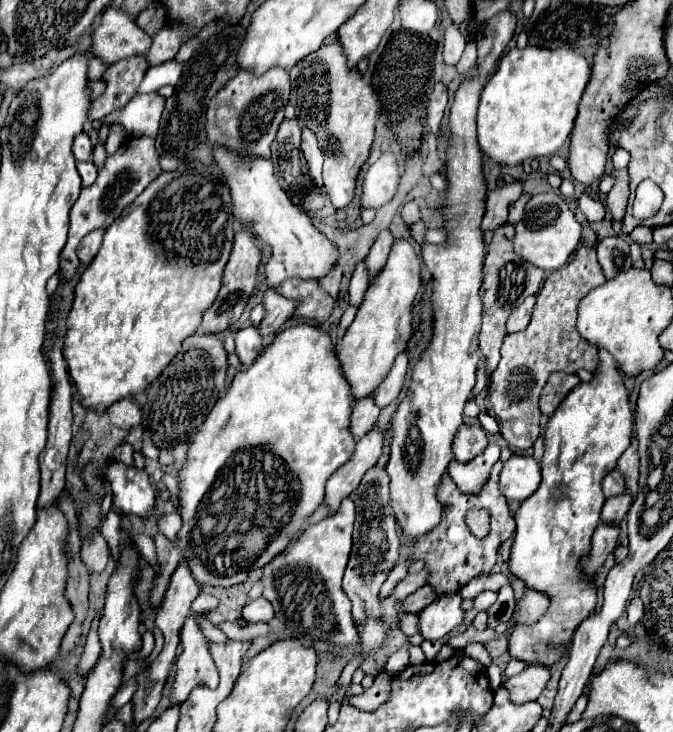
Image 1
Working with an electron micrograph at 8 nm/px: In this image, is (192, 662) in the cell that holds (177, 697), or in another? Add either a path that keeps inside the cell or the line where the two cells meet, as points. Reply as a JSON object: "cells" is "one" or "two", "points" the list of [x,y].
{"cells":"one","points":[[181,680]]}

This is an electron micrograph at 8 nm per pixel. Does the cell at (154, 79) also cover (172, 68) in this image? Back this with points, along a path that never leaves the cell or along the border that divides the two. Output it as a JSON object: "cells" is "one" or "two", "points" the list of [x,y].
{"cells":"one","points":[[163,74]]}

